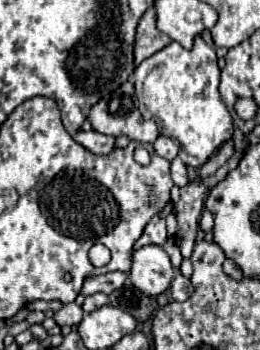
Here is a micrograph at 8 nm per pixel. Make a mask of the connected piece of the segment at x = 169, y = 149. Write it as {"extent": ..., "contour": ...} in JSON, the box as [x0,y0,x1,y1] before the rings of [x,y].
{"extent":[154,135,178,161],"contour":[[[162,135],[154,141],[154,151],[156,151],[160,157],[168,159],[168,161],[172,161],[172,159],[178,155],[176,143],[174,143],[172,139],[168,139],[168,137],[162,137]]]}

